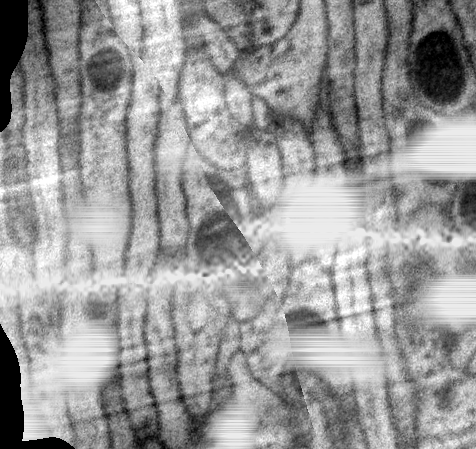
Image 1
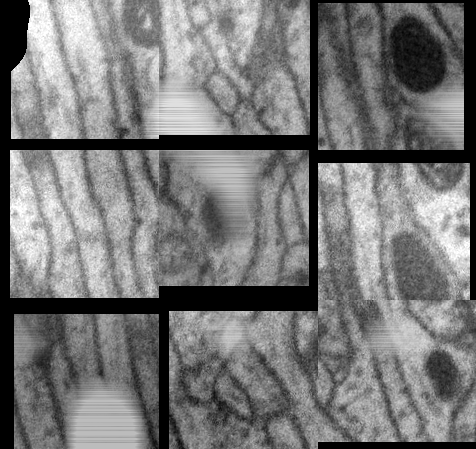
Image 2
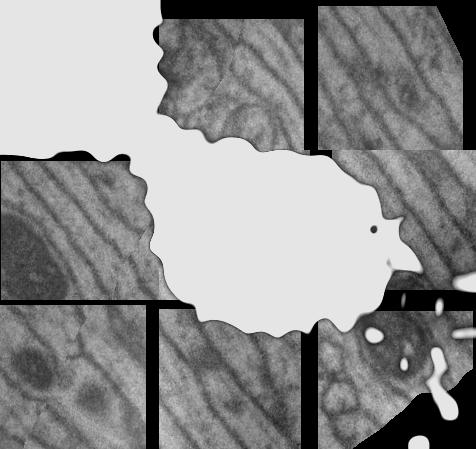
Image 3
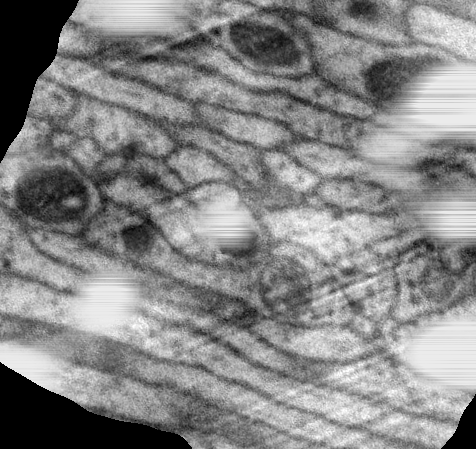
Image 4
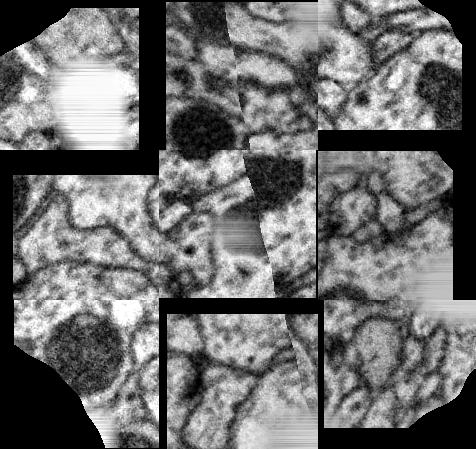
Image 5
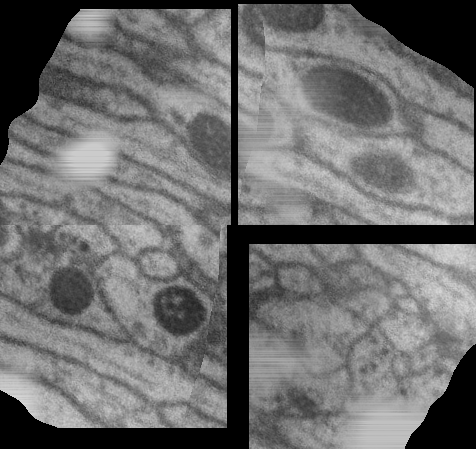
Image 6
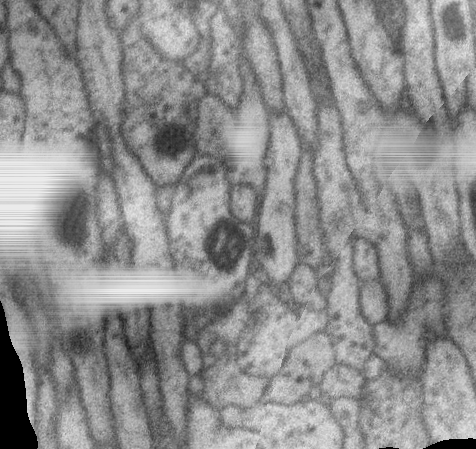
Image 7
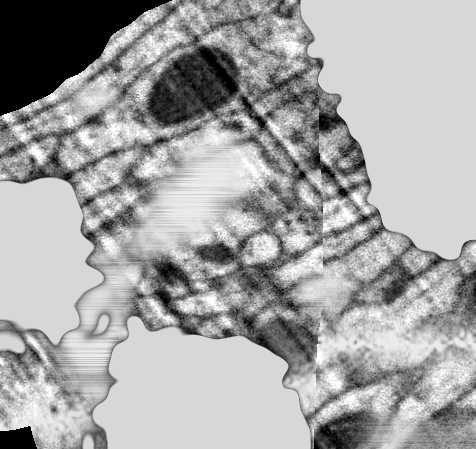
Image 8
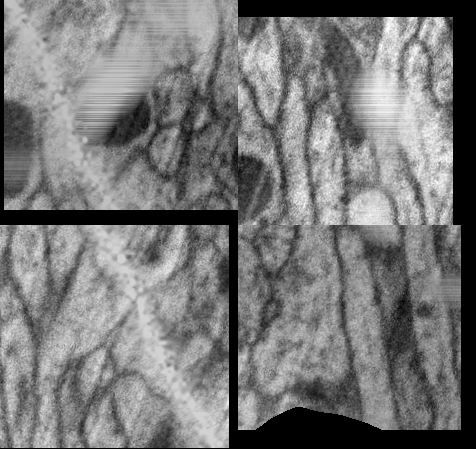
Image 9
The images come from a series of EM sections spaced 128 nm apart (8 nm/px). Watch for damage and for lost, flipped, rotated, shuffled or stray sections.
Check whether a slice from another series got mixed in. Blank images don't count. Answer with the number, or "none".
5

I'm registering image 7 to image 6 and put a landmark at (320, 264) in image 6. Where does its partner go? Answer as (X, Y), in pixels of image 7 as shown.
(352, 271)

